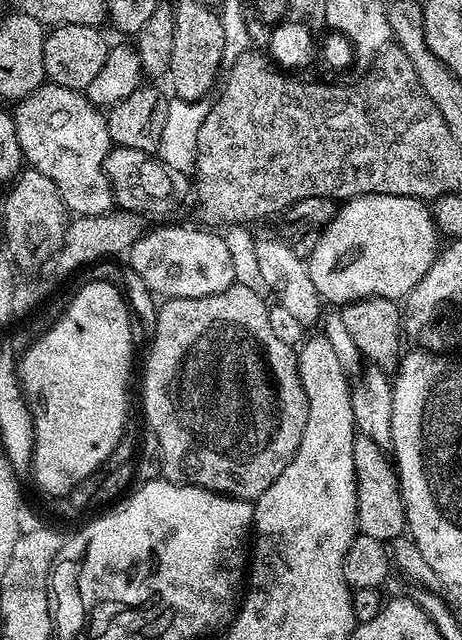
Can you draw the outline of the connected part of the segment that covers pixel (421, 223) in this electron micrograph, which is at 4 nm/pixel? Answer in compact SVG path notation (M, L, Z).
M398 195L346 199L309 254L311 285L326 304L344 305L357 299L404 300L437 260L437 239L433 212L422 200Z

